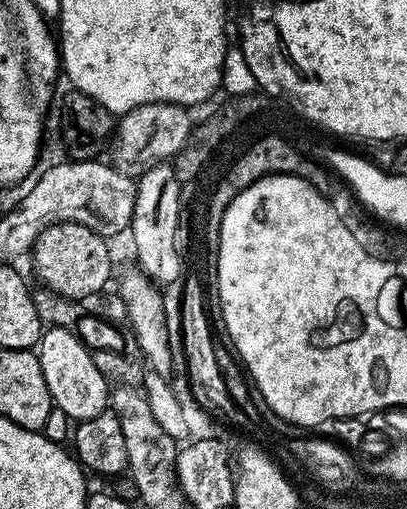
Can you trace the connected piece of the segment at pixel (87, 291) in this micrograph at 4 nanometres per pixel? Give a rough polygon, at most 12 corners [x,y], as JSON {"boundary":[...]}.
{"boundary":[[67,220],[41,228],[32,268],[84,302],[112,276],[109,241]]}

